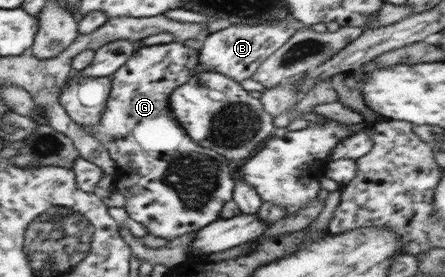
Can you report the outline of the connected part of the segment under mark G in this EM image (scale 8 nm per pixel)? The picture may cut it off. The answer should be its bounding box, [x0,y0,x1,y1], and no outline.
[80,42,235,240]

